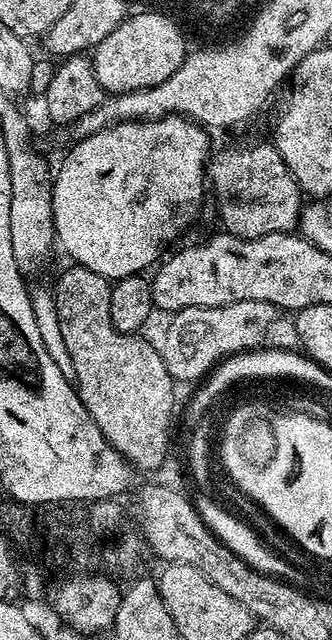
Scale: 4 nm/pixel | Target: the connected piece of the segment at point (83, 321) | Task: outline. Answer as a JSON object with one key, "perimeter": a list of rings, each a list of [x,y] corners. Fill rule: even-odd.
{"perimeter":[[[76,263],[70,264],[53,286],[56,315],[63,343],[75,368],[75,388],[80,401],[95,419],[104,437],[136,470],[156,472],[169,457],[169,431],[175,409],[177,385],[167,371],[158,346],[147,341],[142,334],[119,331],[111,322],[110,280]]]}

